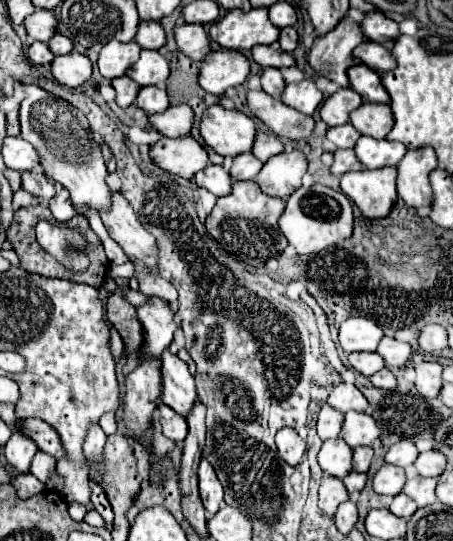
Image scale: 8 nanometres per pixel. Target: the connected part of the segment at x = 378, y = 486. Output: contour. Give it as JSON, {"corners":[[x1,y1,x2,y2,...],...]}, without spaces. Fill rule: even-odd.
{"corners":[[384,464,372,478,372,488,378,494,386,494,386,496,396,496,400,494,402,486,406,482,406,474,404,468,400,466,392,466,392,464]]}

